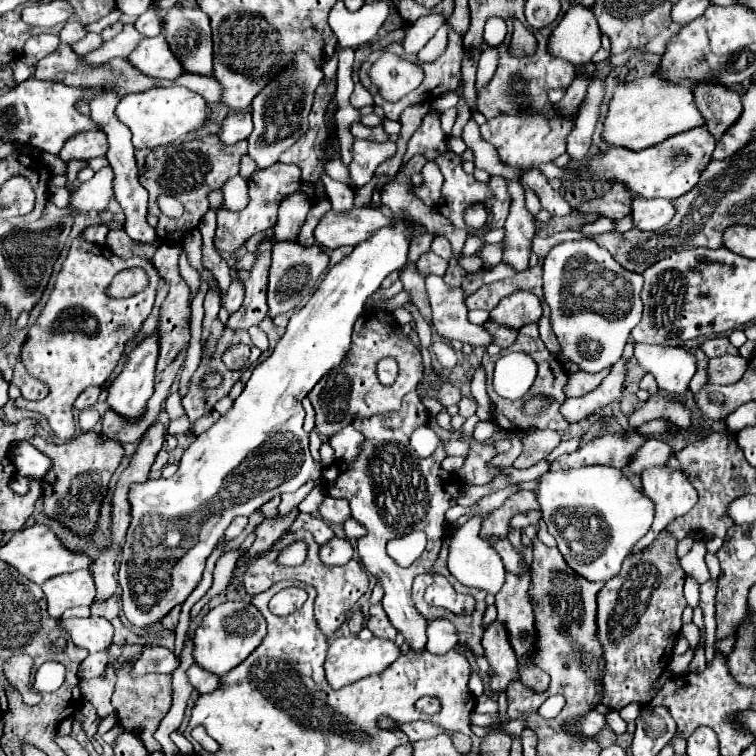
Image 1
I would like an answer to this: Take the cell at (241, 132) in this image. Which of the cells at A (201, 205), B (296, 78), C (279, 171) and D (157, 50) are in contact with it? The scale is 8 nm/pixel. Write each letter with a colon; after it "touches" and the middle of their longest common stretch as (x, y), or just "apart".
A: touches (228, 143)
B: touches (252, 124)
C: apart
D: apart

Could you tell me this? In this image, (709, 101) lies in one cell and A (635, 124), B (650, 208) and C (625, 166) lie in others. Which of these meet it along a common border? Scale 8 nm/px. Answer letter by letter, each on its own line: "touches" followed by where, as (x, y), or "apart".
A: touches (697, 106)
B: apart
C: touches (711, 133)

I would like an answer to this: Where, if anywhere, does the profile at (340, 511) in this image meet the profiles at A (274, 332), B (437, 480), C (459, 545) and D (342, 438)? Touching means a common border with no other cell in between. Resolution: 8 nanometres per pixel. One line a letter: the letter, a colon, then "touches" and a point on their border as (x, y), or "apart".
A: apart
B: touches (345, 501)
C: apart
D: apart

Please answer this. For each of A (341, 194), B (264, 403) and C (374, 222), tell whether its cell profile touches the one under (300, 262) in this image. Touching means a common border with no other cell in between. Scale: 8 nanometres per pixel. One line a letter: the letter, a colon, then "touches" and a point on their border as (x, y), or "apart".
A: apart
B: touches (313, 292)
C: touches (322, 246)

